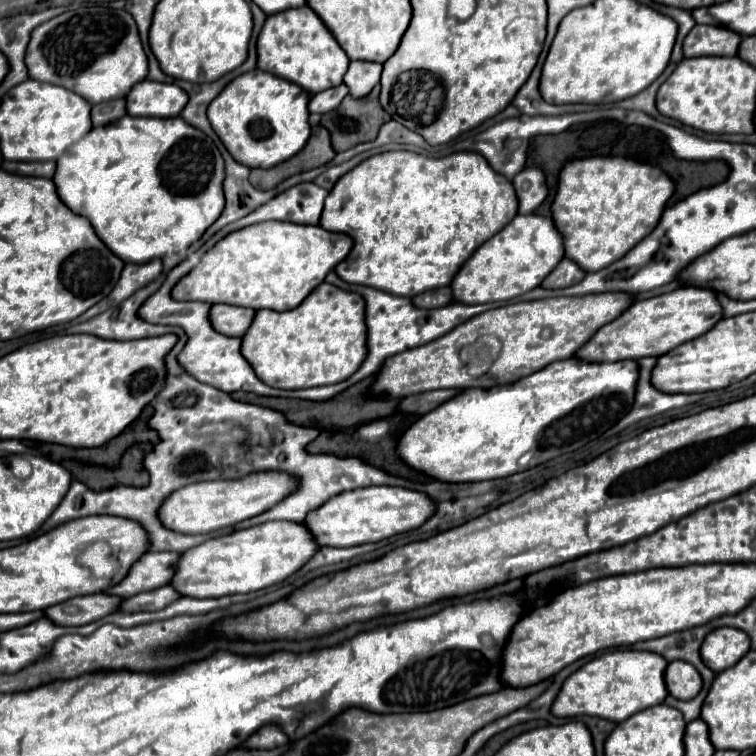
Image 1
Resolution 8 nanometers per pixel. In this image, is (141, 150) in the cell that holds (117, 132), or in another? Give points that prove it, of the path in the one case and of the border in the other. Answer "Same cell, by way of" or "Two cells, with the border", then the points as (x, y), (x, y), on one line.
Same cell, by way of (133, 150)

